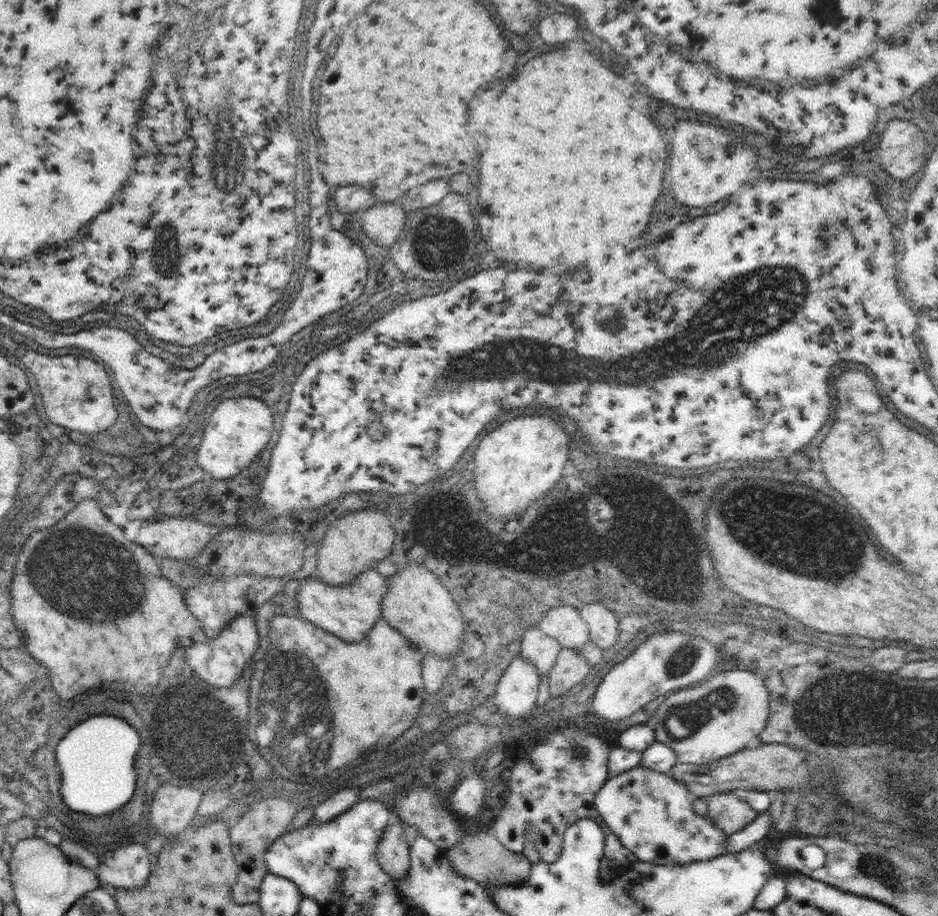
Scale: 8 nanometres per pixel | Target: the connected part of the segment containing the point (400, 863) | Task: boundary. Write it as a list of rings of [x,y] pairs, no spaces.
[[[403,826],[385,828],[385,834],[377,844],[377,860],[379,860],[379,866],[383,866],[383,870],[395,882],[401,882],[407,878],[411,858],[409,858],[409,846],[403,836]]]

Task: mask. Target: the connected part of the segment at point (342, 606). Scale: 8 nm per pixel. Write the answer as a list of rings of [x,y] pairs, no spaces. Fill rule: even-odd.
[[[375,566],[361,572],[349,586],[335,588],[327,586],[325,582],[309,582],[301,580],[299,592],[297,592],[297,604],[299,604],[299,616],[307,622],[313,622],[315,626],[323,628],[325,632],[337,636],[343,642],[359,644],[369,630],[375,626],[375,622],[381,618],[381,602],[389,590],[389,584],[385,582],[385,576],[381,576]]]

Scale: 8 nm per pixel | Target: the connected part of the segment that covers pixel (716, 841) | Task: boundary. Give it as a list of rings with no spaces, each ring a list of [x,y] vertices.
[[[631,768],[619,776],[607,778],[595,796],[595,810],[605,820],[605,826],[619,836],[621,844],[631,850],[637,860],[653,864],[687,864],[697,860],[711,860],[725,854],[727,836],[713,828],[707,818],[695,816],[691,802],[697,800],[687,794],[681,782],[669,774],[645,768]]]

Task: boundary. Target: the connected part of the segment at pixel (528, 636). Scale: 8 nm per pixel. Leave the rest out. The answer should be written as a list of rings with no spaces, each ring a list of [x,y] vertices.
[[[533,626],[523,634],[519,658],[535,664],[537,676],[543,678],[543,676],[549,676],[549,670],[553,668],[559,652],[561,652],[559,642],[543,634],[537,626]]]

